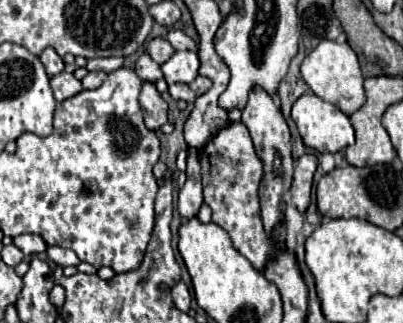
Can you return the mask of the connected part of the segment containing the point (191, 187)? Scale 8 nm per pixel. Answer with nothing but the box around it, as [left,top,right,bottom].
[179,150,203,218]

